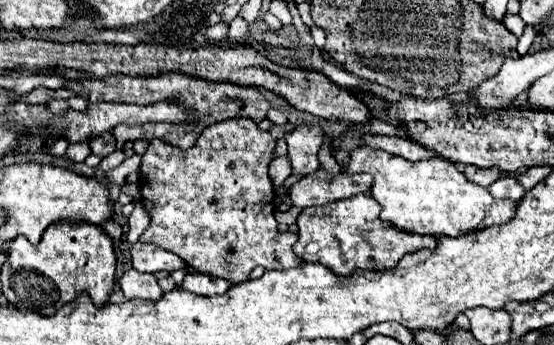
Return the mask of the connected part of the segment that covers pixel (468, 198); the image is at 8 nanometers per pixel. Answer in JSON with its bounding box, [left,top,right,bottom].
[344,147,516,237]

